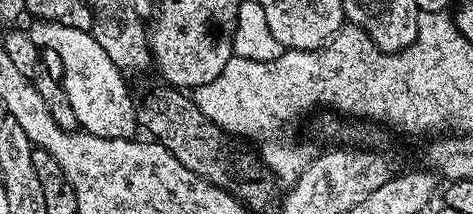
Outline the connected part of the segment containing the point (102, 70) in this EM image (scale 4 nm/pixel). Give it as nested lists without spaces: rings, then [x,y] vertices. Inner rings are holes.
[[[37,21],[27,34],[37,48],[54,50],[63,63],[62,87],[75,109],[79,128],[104,139],[131,139],[139,131],[137,104],[125,85],[126,76],[107,57],[106,50],[88,30],[68,27],[62,21]]]

